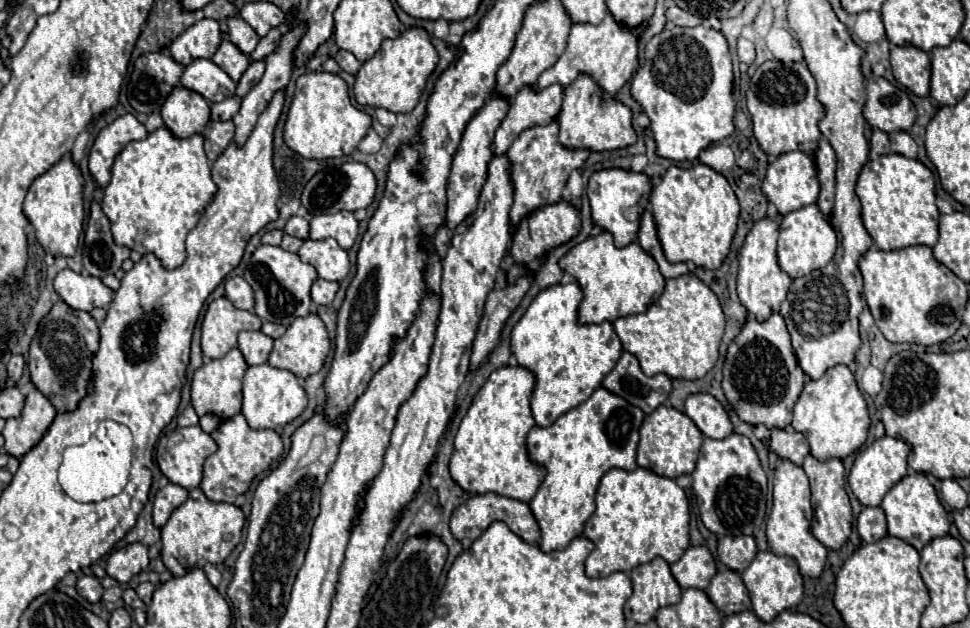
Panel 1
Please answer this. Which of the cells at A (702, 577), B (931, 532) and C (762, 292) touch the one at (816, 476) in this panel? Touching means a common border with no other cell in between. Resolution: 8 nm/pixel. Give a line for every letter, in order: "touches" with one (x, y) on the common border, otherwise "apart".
A: apart
B: apart
C: apart

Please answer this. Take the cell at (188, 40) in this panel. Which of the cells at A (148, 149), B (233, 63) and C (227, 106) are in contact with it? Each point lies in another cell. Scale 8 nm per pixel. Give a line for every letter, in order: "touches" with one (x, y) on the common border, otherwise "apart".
A: apart
B: touches (217, 48)
C: apart

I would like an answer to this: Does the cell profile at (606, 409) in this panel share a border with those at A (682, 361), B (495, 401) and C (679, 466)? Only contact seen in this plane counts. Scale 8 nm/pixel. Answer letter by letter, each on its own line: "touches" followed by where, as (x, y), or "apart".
A: apart
B: touches (534, 461)
C: touches (638, 440)

